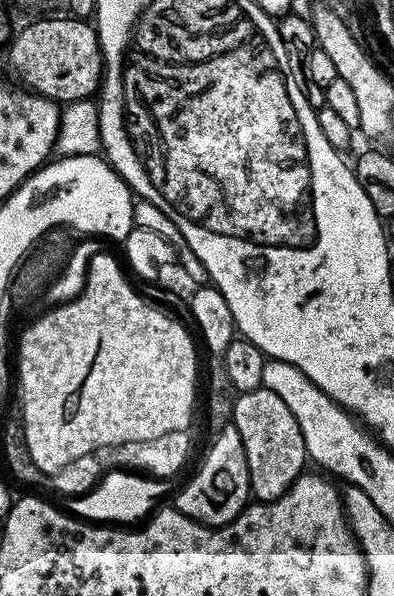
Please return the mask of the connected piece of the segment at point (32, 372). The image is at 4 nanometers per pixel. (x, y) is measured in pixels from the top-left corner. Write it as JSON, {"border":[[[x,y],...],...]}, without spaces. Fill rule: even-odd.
{"border":[[[98,257],[94,260],[92,267],[89,267],[86,272],[86,282],[84,287],[79,293],[70,301],[66,301],[60,305],[47,308],[43,317],[38,317],[26,330],[22,333],[22,342],[18,345],[18,389],[22,392],[22,410],[20,410],[20,416],[22,419],[22,430],[26,436],[26,446],[28,451],[32,455],[32,463],[36,463],[36,467],[40,467],[40,471],[44,475],[53,475],[58,473],[64,467],[68,467],[68,463],[72,463],[76,459],[80,459],[80,455],[88,455],[92,451],[96,451],[100,447],[112,447],[113,445],[119,445],[120,443],[140,443],[141,441],[147,441],[148,439],[160,439],[160,435],[168,435],[172,431],[180,431],[181,429],[189,430],[190,420],[194,417],[194,384],[198,381],[198,353],[194,350],[194,341],[190,338],[190,333],[181,325],[178,321],[173,321],[166,313],[161,313],[154,305],[149,305],[136,290],[130,286],[128,278],[122,274],[123,266],[120,264],[119,259],[111,259],[111,257]]]}

